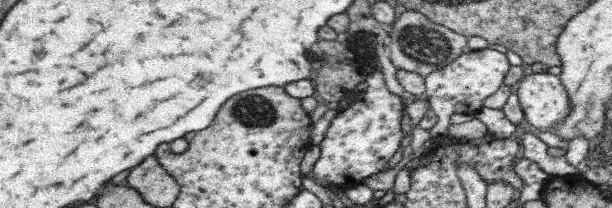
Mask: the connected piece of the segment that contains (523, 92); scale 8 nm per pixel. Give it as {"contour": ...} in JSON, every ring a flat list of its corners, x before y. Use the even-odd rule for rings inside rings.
{"contour":[[547,72,522,75,513,91,524,119,534,127,551,129,569,112,566,90,557,75]]}

